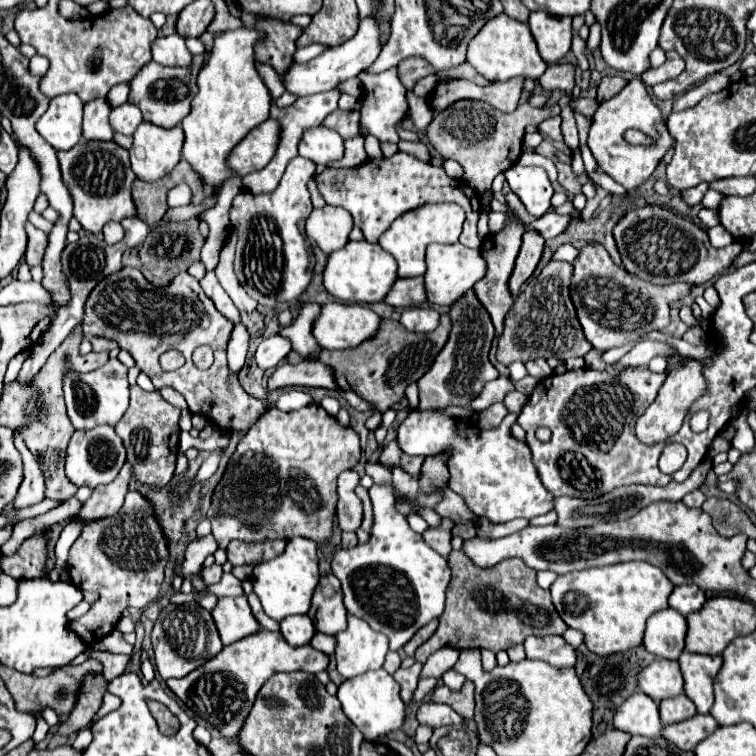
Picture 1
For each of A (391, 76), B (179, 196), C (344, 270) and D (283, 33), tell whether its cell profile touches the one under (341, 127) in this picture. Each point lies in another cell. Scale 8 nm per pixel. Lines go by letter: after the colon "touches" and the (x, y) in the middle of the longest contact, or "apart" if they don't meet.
A: touches (360, 118)
B: apart
C: apart
D: apart

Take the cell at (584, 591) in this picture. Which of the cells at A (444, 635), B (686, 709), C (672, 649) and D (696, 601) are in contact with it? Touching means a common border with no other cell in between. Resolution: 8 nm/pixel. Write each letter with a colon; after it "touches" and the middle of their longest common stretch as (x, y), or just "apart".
A: touches (555, 609)
B: apart
C: touches (646, 623)
D: touches (669, 596)

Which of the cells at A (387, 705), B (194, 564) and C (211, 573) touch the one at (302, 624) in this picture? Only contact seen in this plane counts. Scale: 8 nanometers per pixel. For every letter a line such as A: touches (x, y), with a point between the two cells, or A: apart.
A: apart
B: apart
C: apart

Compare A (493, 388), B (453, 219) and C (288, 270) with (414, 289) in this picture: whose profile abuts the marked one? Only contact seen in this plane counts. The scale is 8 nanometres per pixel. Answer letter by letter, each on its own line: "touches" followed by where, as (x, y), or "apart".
A: apart
B: touches (410, 277)
C: apart

